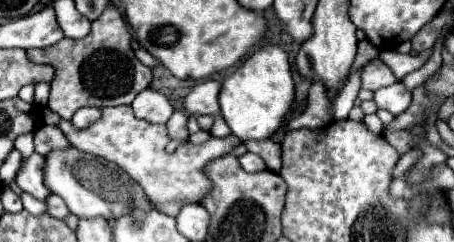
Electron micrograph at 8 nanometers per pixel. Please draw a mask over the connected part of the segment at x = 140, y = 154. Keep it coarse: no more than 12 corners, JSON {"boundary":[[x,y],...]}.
{"boundary":[[104,107],[82,131],[58,127],[80,151],[122,167],[156,209],[200,203],[210,161],[240,145],[212,135],[172,149],[166,125]]}

